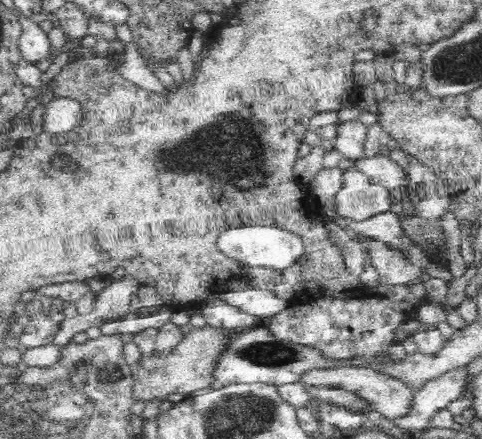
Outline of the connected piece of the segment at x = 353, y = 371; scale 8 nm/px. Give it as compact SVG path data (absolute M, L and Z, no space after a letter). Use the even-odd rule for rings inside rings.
M347 364L343 366L316 367L302 371L298 381L306 388L325 386L353 392L373 404L375 411L389 419L404 416L413 401L412 389L407 387L403 381L368 367L349 366Z

